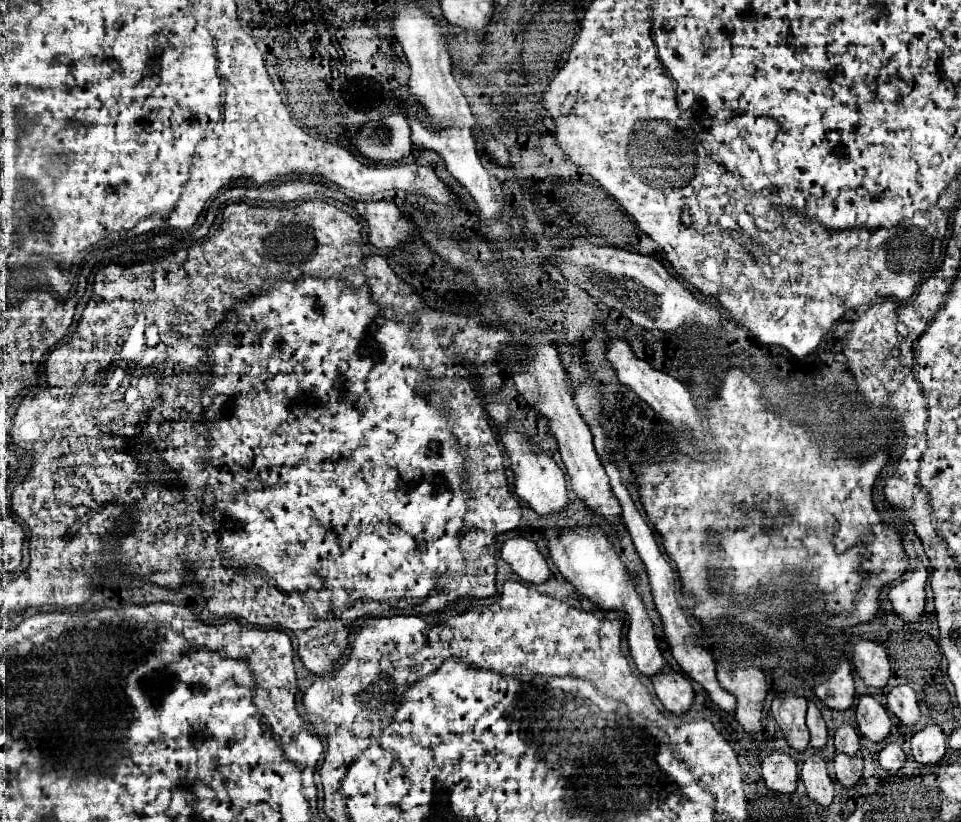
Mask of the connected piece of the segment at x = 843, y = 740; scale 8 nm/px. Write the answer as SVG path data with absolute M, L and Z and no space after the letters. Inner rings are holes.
M842 724L836 730L834 746L836 746L836 752L842 752L846 756L858 756L860 754L860 736L850 724Z

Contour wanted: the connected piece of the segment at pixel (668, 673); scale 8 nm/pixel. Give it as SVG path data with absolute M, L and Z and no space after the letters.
M668 668L662 674L654 676L652 684L654 684L658 700L662 702L662 706L668 712L672 712L676 716L682 716L692 708L694 690L692 690L692 684L686 676L676 674L674 670Z

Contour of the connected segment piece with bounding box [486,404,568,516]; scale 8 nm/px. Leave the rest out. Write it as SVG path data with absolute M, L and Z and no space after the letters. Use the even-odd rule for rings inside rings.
M488 404L486 410L500 428L502 444L504 444L508 456L510 456L510 468L514 472L514 490L516 490L516 494L522 500L526 500L534 512L538 512L542 516L564 512L566 506L568 506L568 490L566 490L566 478L564 478L564 472L560 470L560 466L546 454L534 454L530 450L530 442L522 434L510 432L508 404Z

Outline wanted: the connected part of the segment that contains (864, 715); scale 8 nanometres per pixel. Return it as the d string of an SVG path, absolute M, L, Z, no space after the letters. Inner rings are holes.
M862 696L856 706L858 730L872 742L882 742L890 734L890 716L886 708L872 696Z

